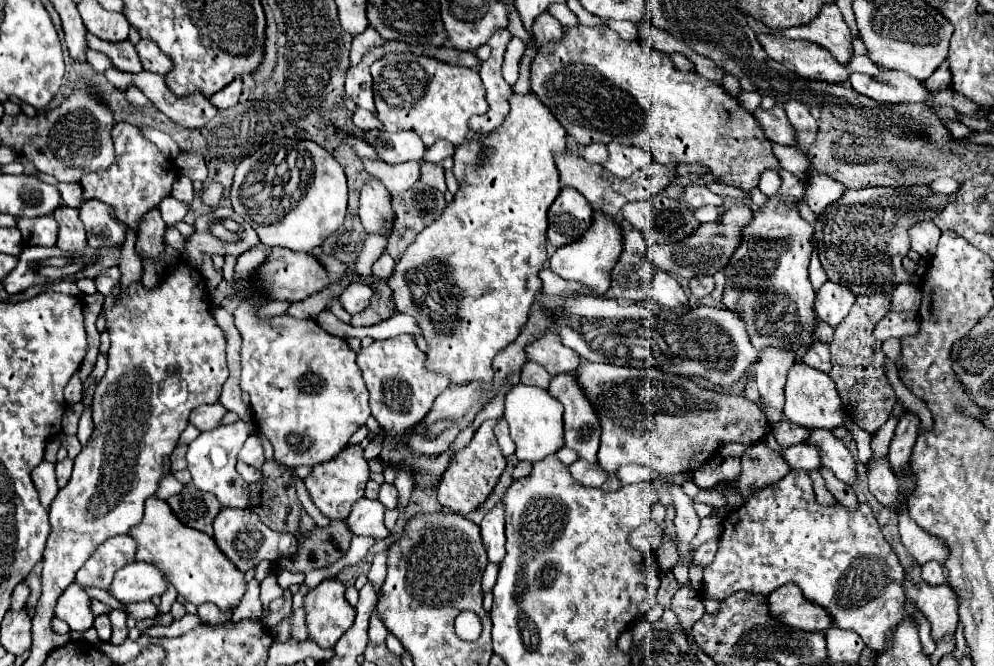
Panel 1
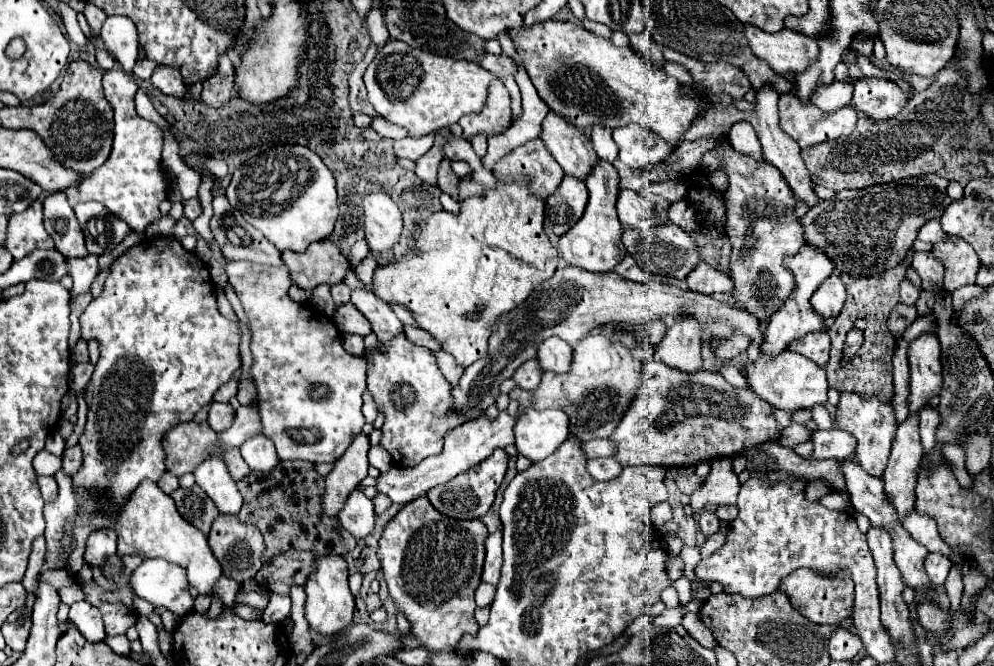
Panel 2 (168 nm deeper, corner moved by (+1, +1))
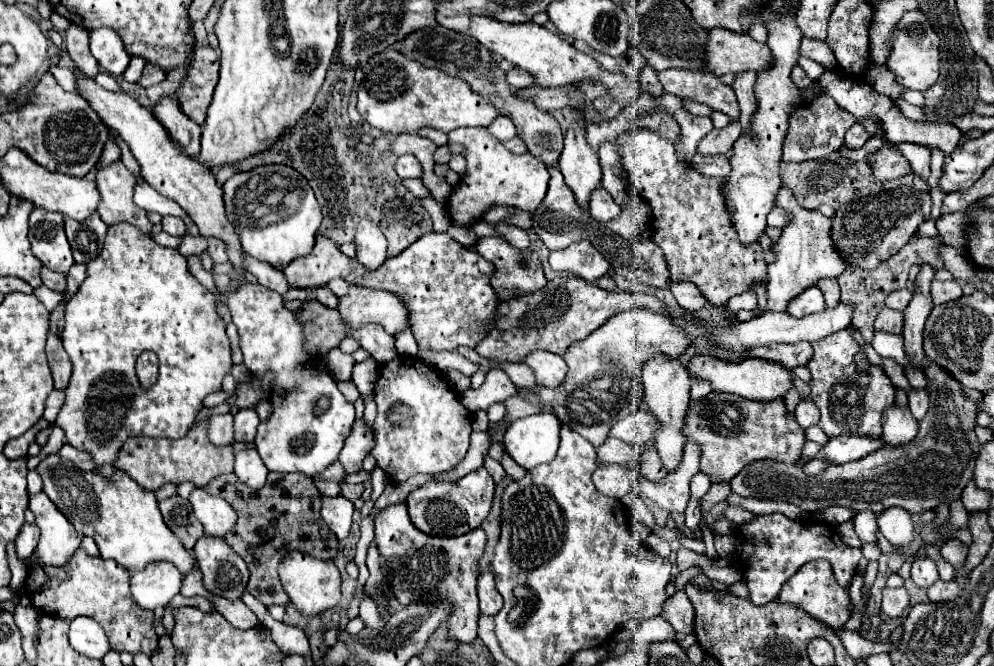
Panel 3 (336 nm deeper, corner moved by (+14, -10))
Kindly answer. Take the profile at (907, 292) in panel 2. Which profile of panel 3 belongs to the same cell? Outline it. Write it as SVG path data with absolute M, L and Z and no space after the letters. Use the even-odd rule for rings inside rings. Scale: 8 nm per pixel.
M900 288L900 290L894 290L894 292L888 296L886 306L892 308L892 310L900 310L900 312L902 312L902 310L908 306L910 298L912 298L912 292L910 292L908 288Z

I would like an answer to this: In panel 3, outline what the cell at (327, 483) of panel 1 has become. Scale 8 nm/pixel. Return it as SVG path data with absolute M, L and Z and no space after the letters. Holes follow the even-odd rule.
M364 418L356 420L338 458L348 470L348 474L358 472L362 468L362 460L366 458L366 454L370 454L372 444L374 444L374 430L366 424Z

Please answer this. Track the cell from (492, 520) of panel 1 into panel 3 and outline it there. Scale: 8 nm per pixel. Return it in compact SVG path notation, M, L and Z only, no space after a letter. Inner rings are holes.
M492 572L480 574L478 578L478 598L480 598L480 614L496 616L502 608L502 596L496 592Z

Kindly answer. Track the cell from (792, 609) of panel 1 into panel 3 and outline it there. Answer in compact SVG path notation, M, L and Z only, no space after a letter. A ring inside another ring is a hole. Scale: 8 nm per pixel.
M814 560L814 562L808 562L804 566L800 566L798 572L784 584L778 600L800 606L812 618L828 624L834 630L842 628L850 618L848 588L840 588L840 584L836 584L836 578L832 574L832 566L826 560Z

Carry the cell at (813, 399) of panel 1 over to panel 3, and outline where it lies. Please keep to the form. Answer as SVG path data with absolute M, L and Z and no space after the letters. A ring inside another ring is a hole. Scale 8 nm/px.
M700 354L700 356L694 356L686 364L686 368L688 368L690 378L710 382L712 390L738 394L738 396L748 398L748 400L770 402L770 400L776 400L776 398L784 398L784 394L792 388L790 372L782 364L772 364L772 362L760 360L760 358L744 358L740 362L724 362L724 360L716 358L716 356Z

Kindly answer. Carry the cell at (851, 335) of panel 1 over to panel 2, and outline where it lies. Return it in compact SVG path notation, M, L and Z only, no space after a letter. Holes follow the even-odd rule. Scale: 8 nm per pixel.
M905 259L901 265L897 265L891 271L885 271L877 277L867 277L867 279L857 279L847 285L847 303L841 309L839 317L835 319L833 327L829 327L829 337L831 337L831 359L827 363L827 379L829 387L845 393L857 393L867 399L877 397L881 403L889 403L895 395L893 389L893 353L895 353L895 337L887 329L887 317L891 309L899 303L899 283L905 279L905 269L909 265L909 259ZM865 319L867 327L863 331L863 347L859 353L853 355L853 359L843 361L843 341L845 335L855 329L855 321Z

